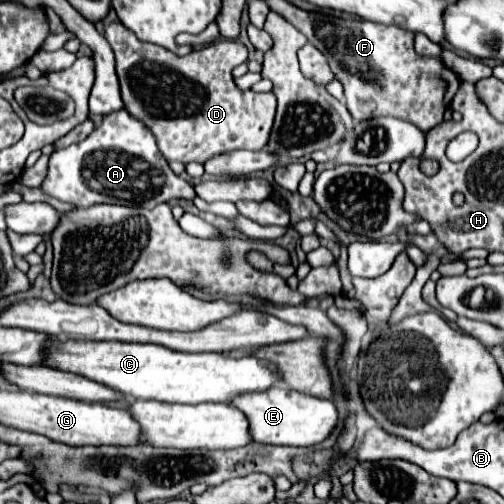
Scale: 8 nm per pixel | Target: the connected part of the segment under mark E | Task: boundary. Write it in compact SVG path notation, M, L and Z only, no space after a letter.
M274 386L274 390L264 390L258 394L242 394L230 402L234 408L244 412L252 442L262 444L282 444L282 446L312 446L320 444L336 426L338 412L330 400L314 398L296 390L286 390Z

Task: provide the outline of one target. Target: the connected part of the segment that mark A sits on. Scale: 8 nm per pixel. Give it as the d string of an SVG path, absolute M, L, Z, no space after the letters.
M126 110L104 116L104 122L82 142L56 150L40 188L62 202L88 208L94 204L122 204L154 208L178 198L194 198L194 188L176 176L160 156L150 130Z

